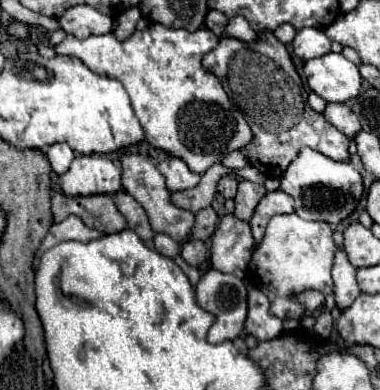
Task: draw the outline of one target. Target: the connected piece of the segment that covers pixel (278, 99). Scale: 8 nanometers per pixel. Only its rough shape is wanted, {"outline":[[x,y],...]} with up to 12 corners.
{"outline":[[270,31],[204,57],[254,139],[242,155],[282,177],[304,147],[350,161],[350,139],[302,99]]}

